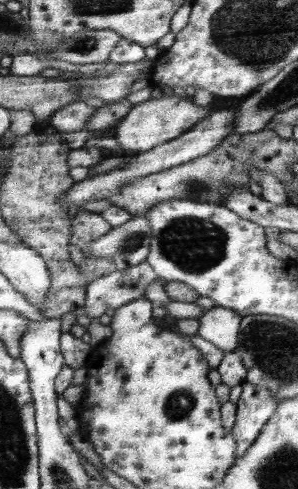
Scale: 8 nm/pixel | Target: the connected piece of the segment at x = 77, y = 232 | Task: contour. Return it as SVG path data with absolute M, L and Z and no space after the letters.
M80 209L70 221L69 244L76 246L81 252L87 252L87 246L110 229L111 226L100 214Z

